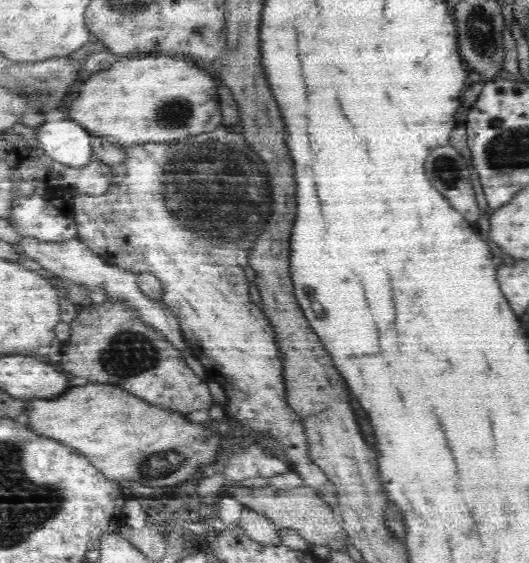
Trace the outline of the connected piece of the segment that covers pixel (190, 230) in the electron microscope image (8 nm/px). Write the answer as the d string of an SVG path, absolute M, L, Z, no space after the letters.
M222 123L202 135L172 143L138 143L124 146L123 150L126 160L110 167L114 178L108 192L88 196L73 191L71 206L75 228L78 229L76 238L107 264L136 275L151 273L162 282L162 303L178 319L188 348L204 366L206 380L219 382L225 390L228 398L226 417L243 422L244 428L273 440L284 451L291 470L300 476L302 485L316 489L322 500L338 509L335 486L324 471L307 458L307 438L302 419L286 402L286 385L275 332L267 316L252 303L248 293L249 281L244 267L249 265L250 252L268 225L274 202L266 163L237 128L232 129Z

